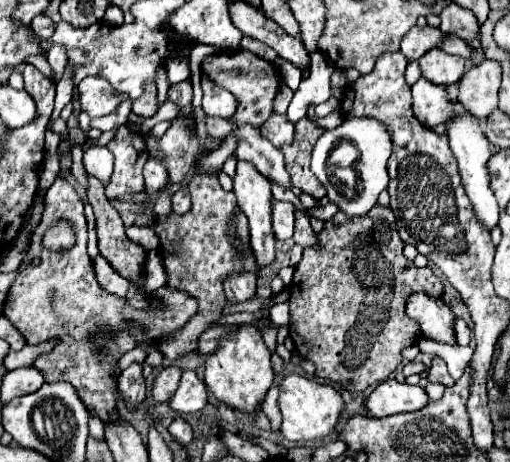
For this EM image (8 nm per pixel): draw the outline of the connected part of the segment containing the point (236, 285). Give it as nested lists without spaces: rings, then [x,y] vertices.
[[[236,275],[234,279],[226,279],[226,299],[230,303],[242,303],[256,295],[256,277],[254,275]]]

